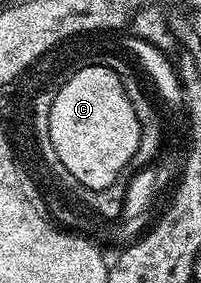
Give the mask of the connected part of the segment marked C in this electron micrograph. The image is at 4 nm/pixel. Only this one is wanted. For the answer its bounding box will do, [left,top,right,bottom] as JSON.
[49,64,141,191]

